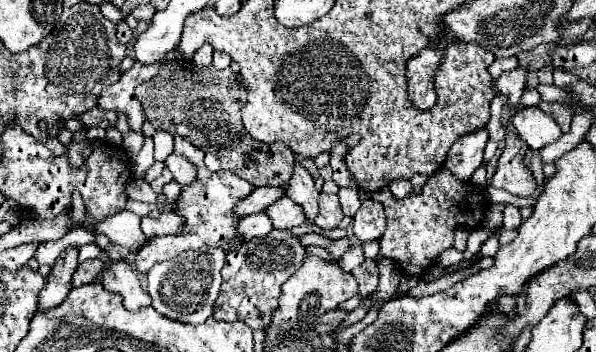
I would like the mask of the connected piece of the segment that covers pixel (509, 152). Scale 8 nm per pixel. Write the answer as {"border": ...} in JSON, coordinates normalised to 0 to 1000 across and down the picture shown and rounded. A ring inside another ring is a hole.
{"border":[[[847,358],[847,426],[837,449],[834,489],[820,511],[820,528],[844,534],[864,557],[891,557],[898,540],[898,511],[888,477],[878,466],[878,443],[888,426],[871,392],[864,364]]]}

